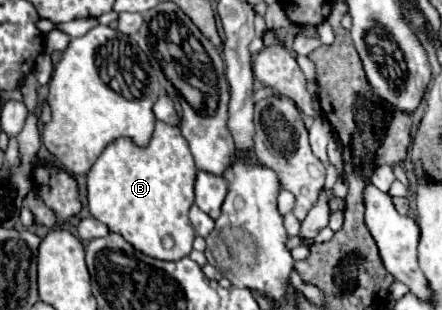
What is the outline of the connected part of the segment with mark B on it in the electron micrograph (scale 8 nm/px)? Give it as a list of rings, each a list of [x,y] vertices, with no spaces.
[[[156,122],[154,136],[146,148],[136,146],[128,138],[118,138],[112,142],[102,156],[96,160],[88,172],[88,208],[90,214],[104,222],[110,232],[120,234],[128,240],[138,252],[158,258],[158,260],[180,260],[192,252],[194,228],[188,220],[188,210],[194,204],[194,182],[196,182],[196,164],[190,156],[186,138],[180,134],[180,128]]]

